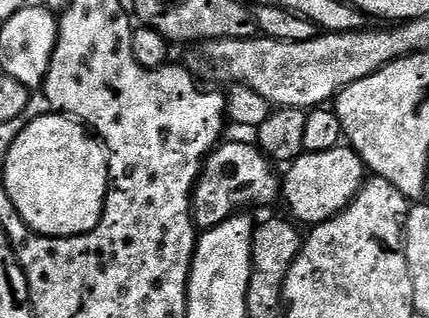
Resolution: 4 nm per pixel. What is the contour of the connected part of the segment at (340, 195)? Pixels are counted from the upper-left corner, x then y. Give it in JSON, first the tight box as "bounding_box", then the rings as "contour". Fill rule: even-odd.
{"bounding_box":[283,147,367,227],"contour":[[[348,147],[318,153],[304,152],[286,169],[289,170],[283,173],[283,201],[285,197],[286,207],[293,212],[292,220],[305,227],[322,225],[324,221],[339,215],[356,199],[367,180],[361,156]]]}

